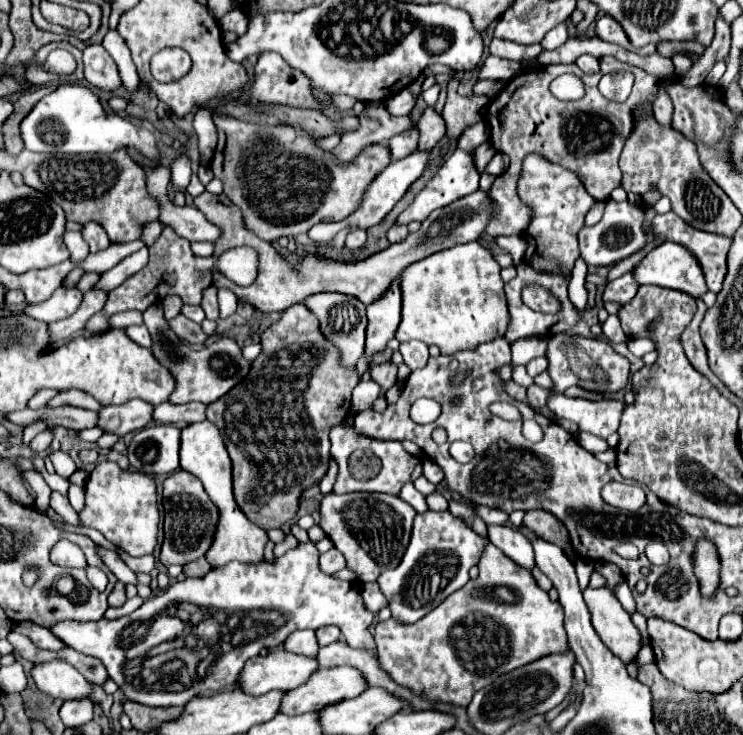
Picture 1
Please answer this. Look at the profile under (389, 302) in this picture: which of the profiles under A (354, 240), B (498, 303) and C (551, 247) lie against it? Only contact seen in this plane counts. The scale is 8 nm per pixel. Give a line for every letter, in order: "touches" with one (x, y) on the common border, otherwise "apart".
A: apart
B: touches (401, 307)
C: apart

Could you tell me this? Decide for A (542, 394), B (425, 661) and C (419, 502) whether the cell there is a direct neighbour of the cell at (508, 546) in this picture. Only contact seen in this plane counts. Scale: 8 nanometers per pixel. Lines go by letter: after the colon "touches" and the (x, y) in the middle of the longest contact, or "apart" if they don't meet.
A: apart
B: touches (508, 557)
C: apart

